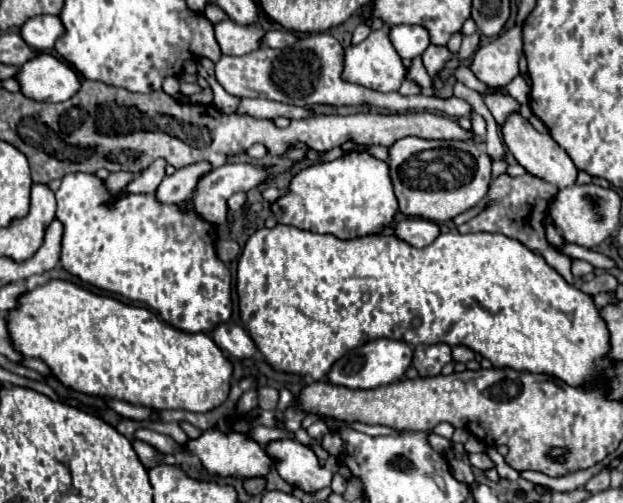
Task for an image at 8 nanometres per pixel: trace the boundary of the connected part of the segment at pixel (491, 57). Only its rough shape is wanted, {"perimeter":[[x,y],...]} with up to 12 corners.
{"perimeter":[[521,28],[477,50],[471,72],[487,86],[519,74]]}

